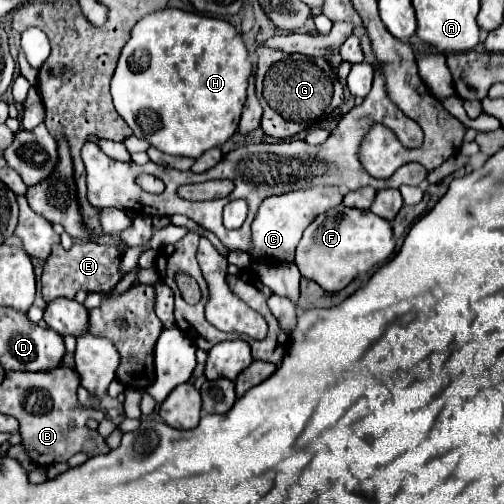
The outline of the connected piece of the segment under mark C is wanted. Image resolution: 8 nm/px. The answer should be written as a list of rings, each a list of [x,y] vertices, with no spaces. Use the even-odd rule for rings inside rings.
[[[308,187],[300,191],[290,191],[278,197],[270,197],[262,201],[258,213],[252,221],[252,247],[250,257],[254,261],[264,263],[282,263],[294,261],[294,249],[304,233],[304,229],[324,211],[342,203],[342,193],[338,187]]]

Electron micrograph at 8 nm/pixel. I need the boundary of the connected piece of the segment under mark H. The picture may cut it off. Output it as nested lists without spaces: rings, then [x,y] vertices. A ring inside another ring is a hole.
[[[164,9],[164,11],[156,11],[146,15],[144,19],[140,19],[134,29],[132,29],[132,37],[126,43],[116,73],[112,77],[112,99],[114,99],[114,107],[120,113],[120,117],[128,123],[128,127],[132,129],[132,133],[138,139],[146,139],[152,147],[160,149],[162,153],[168,155],[182,155],[182,157],[200,157],[204,151],[212,149],[212,147],[220,147],[224,141],[228,141],[234,131],[238,129],[238,121],[240,121],[240,113],[246,101],[246,87],[248,87],[248,77],[252,71],[252,63],[248,61],[248,51],[246,45],[240,37],[240,33],[226,21],[222,19],[212,19],[212,17],[204,17],[204,15],[196,15],[196,13],[188,13],[188,11],[180,11],[180,9]]]

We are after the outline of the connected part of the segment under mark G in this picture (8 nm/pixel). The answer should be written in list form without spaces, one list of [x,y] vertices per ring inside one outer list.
[[[302,57],[300,61],[286,59],[274,63],[264,79],[264,99],[266,99],[266,113],[262,115],[262,129],[266,135],[276,139],[288,139],[296,133],[314,125],[326,111],[332,99],[332,81],[330,77],[316,67],[314,61]]]

